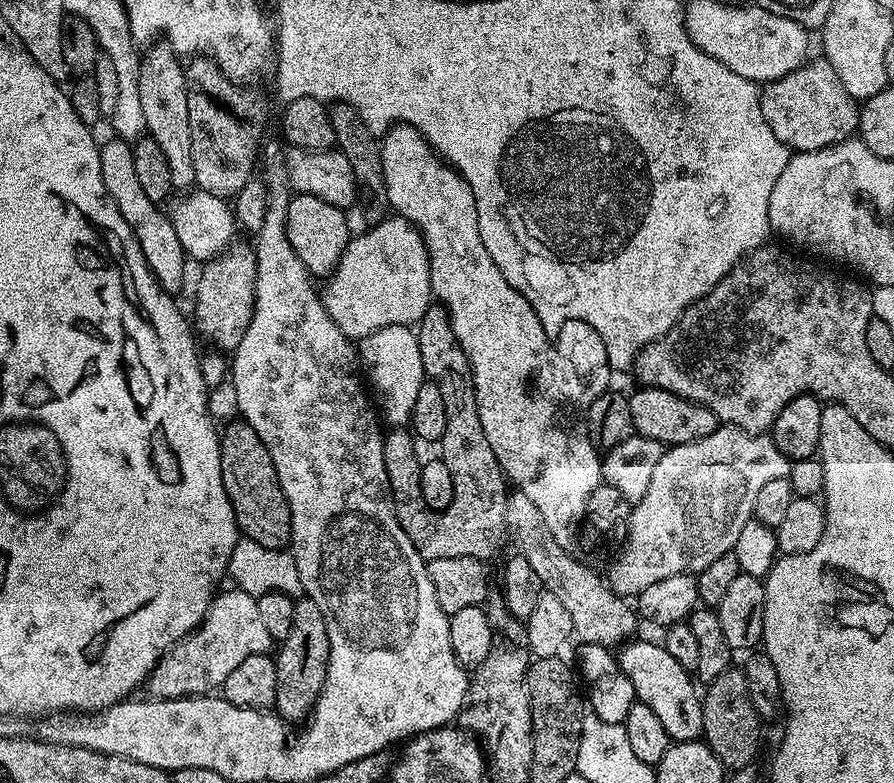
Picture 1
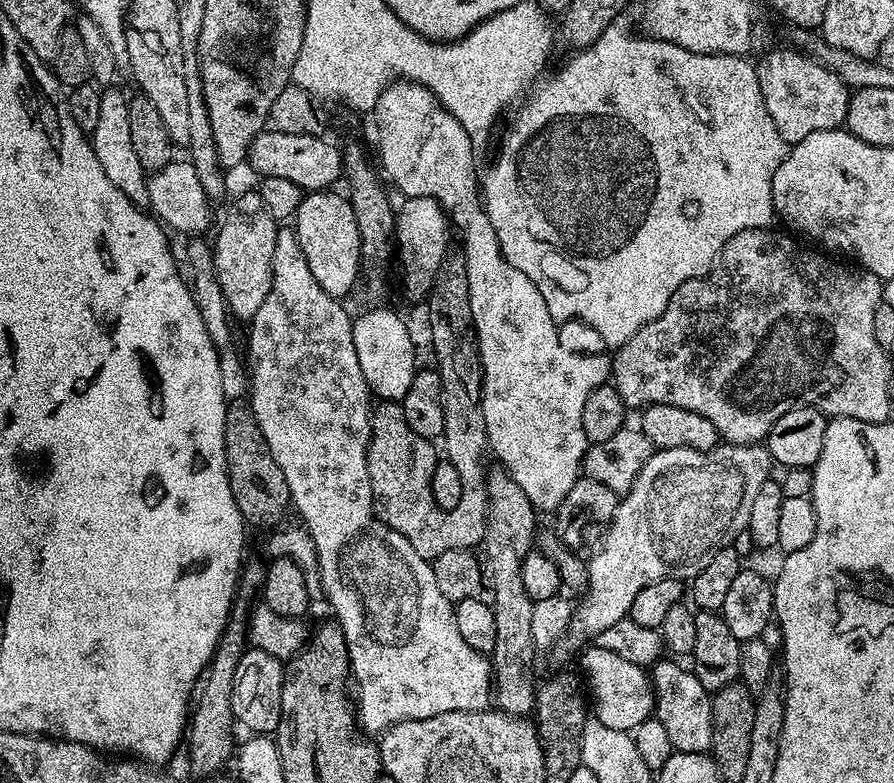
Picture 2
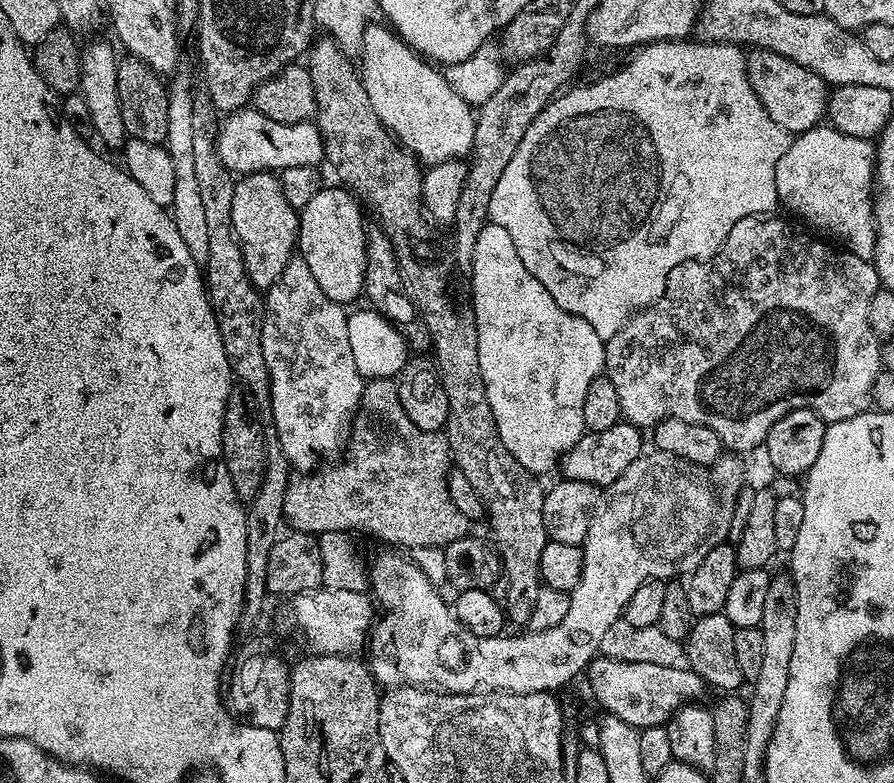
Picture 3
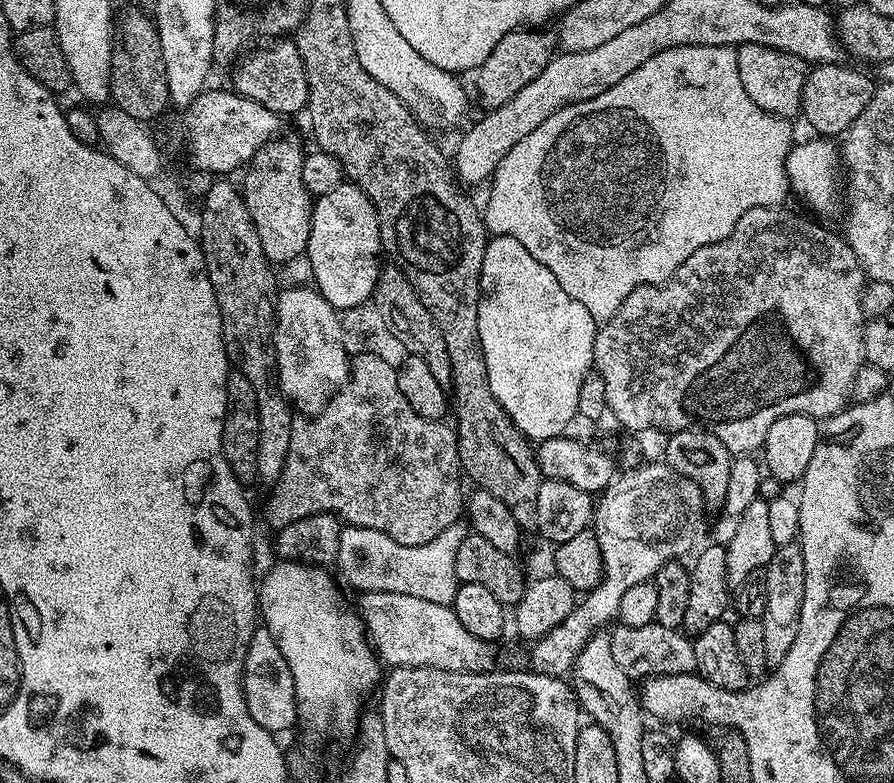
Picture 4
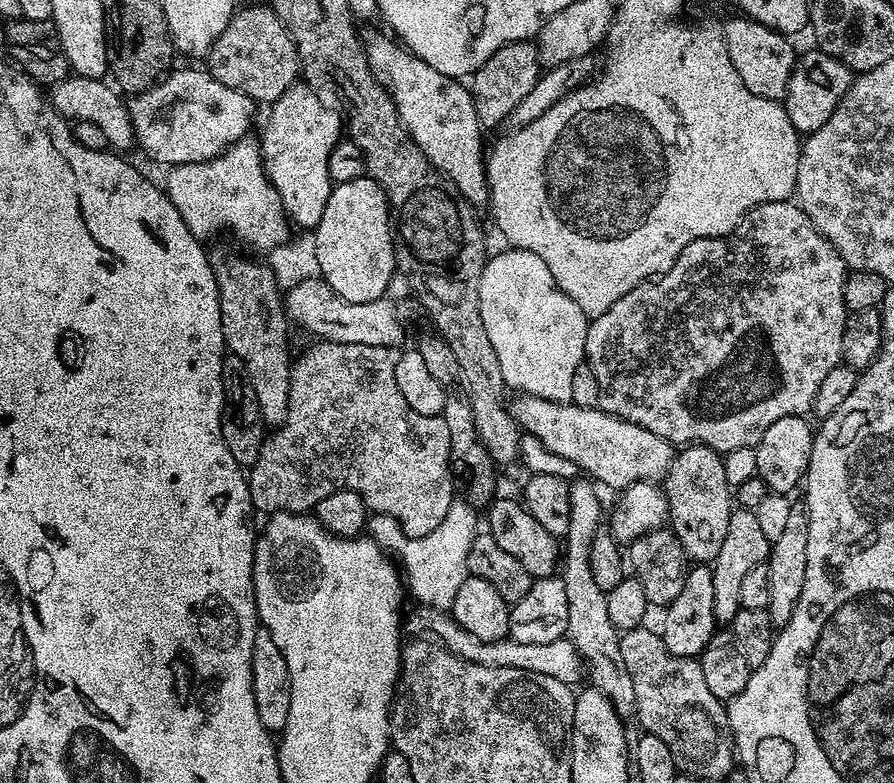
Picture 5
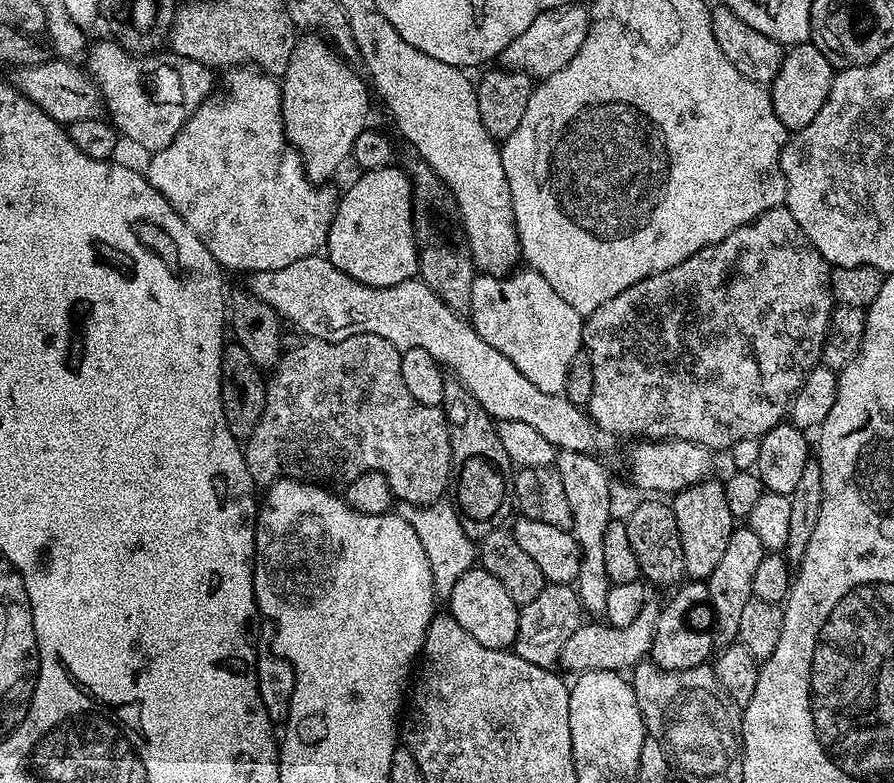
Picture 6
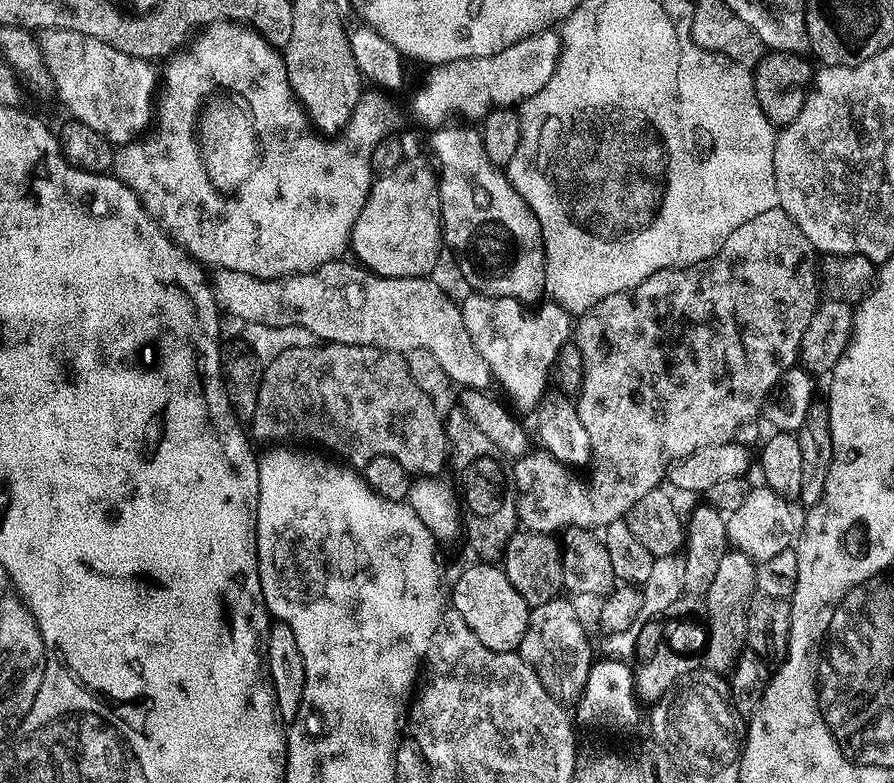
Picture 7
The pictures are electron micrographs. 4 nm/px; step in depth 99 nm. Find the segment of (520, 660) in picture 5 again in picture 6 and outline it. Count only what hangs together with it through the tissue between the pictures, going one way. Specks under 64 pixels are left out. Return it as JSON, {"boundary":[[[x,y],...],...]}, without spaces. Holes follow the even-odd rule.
{"boundary":[[[654,602],[644,604],[638,618],[629,626],[618,628],[607,623],[588,624],[581,626],[566,640],[566,645],[560,652],[561,665],[574,670],[573,673],[593,672],[594,669],[626,672],[644,660],[652,650],[652,639],[656,634],[657,620],[660,617],[661,607]]]}

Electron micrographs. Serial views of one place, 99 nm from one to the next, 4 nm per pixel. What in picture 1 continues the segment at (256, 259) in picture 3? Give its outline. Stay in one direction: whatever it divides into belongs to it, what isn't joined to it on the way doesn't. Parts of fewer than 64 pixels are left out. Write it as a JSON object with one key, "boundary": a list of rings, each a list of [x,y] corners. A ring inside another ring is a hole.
{"boundary":[[[236,242],[233,243],[231,247],[229,247],[227,250],[221,252],[215,260],[207,261],[207,263],[205,263],[201,268],[204,269],[201,270],[200,277],[198,277],[196,280],[196,324],[194,320],[195,331],[199,333],[199,335],[201,332],[201,334],[204,335],[205,338],[213,344],[213,346],[211,346],[213,349],[235,350],[235,348],[238,346],[238,342],[242,342],[242,334],[246,334],[246,326],[250,324],[250,318],[252,317],[252,310],[254,304],[254,290],[256,289],[256,253],[255,251],[253,251],[251,247],[249,247],[249,245],[247,248],[246,245],[239,244],[239,242]]]}

